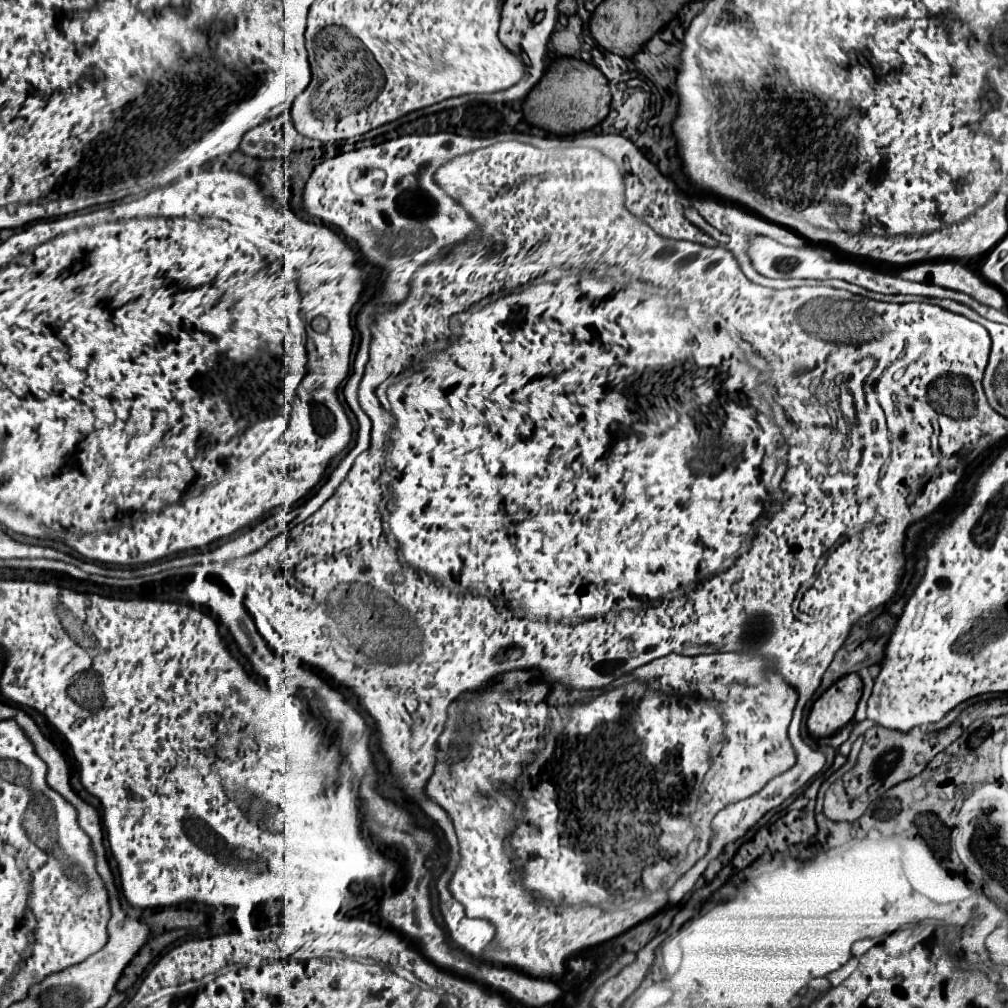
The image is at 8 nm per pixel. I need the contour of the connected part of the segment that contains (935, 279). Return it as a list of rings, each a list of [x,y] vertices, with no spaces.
[[[955,261],[923,263],[923,265],[913,265],[901,271],[903,271],[903,279],[941,285],[945,289],[967,293],[975,301],[989,305],[993,309],[1005,309],[1005,297],[1003,293],[999,293],[999,289],[995,289],[991,283],[985,283],[975,273],[971,273],[967,267]]]

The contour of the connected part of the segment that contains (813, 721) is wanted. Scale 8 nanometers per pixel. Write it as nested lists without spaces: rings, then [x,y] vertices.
[[[857,673],[835,681],[811,707],[807,727],[815,737],[831,737],[847,725],[857,709],[863,693],[863,681]]]

